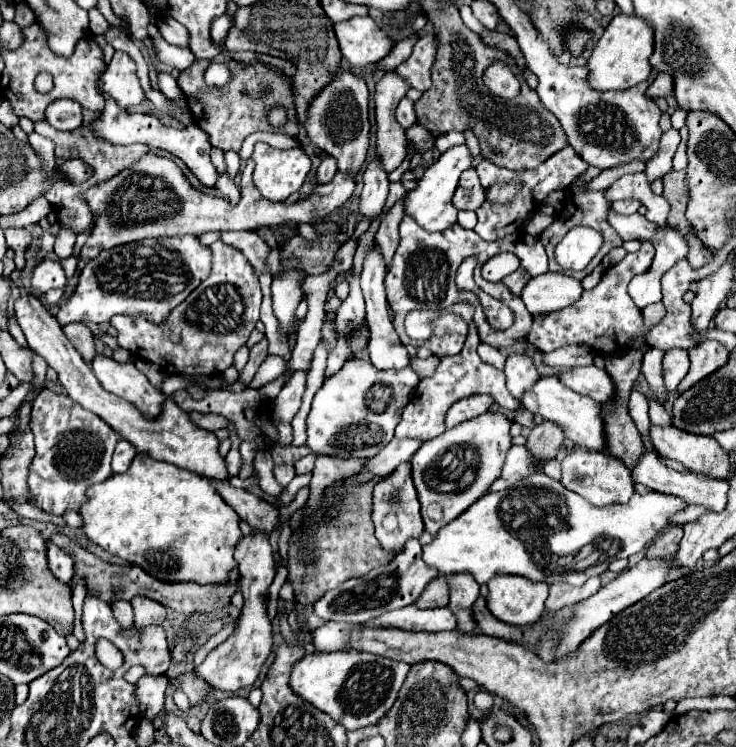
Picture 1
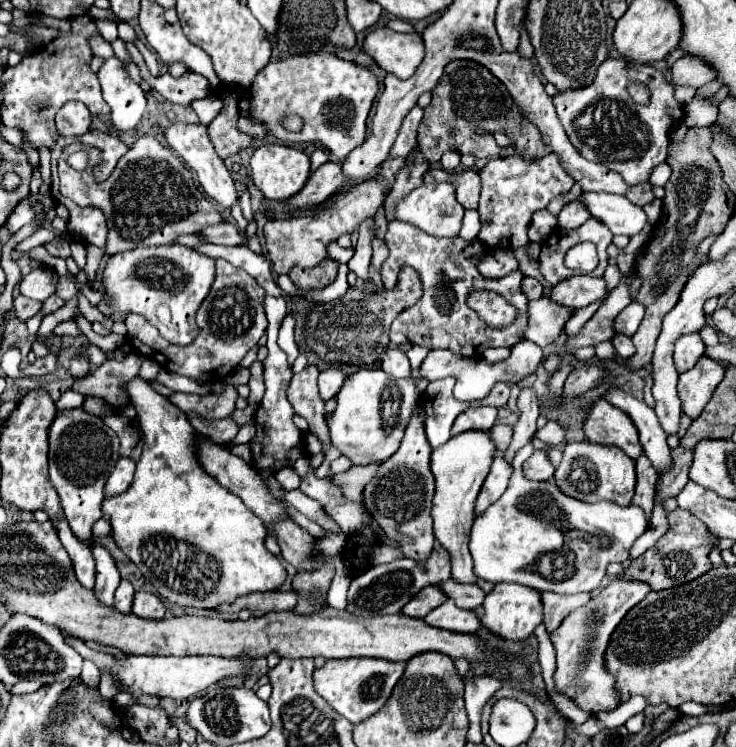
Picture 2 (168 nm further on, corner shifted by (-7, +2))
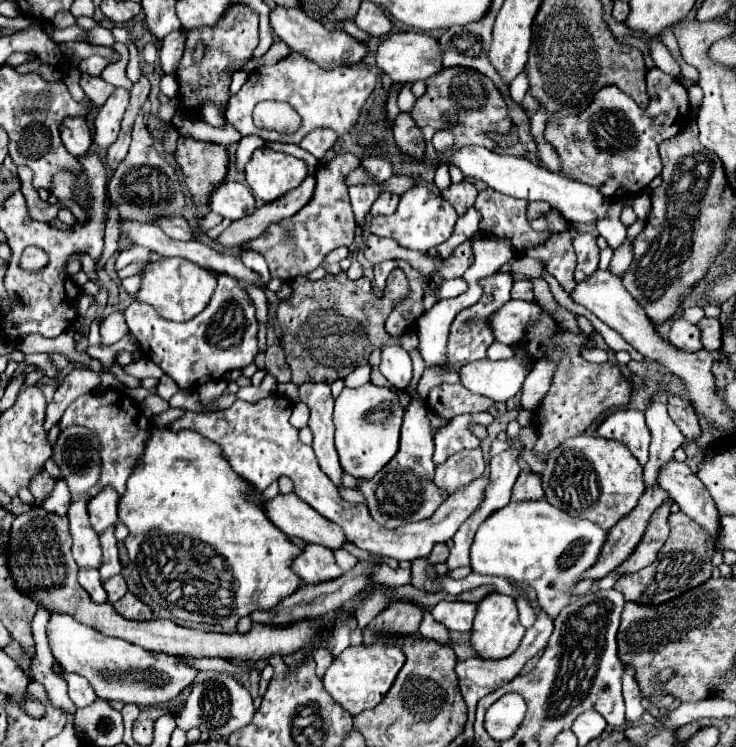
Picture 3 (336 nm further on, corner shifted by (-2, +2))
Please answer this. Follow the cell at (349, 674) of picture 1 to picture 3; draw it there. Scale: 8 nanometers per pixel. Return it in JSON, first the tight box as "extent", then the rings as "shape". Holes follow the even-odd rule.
{"extent":[323,645,405,715],"shape":[[[385,645],[347,647],[339,657],[333,659],[331,667],[323,677],[323,685],[335,703],[339,703],[351,715],[357,715],[361,711],[373,709],[385,697],[403,663],[405,655],[401,647],[385,647]]]}

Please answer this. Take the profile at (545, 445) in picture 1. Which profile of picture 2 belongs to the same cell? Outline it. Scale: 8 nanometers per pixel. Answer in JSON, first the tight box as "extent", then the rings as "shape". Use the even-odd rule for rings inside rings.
{"extent":[522,451,554,481],"shape":[[[534,451],[534,455],[522,465],[522,473],[530,481],[550,481],[554,475],[554,467],[544,451]]]}

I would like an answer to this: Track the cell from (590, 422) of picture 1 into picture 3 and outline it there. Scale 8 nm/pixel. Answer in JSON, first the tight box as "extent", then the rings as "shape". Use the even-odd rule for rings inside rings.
{"extent":[597,409,649,465],"shape":[[[619,409],[615,413],[611,413],[599,427],[597,427],[597,435],[605,437],[605,439],[613,439],[619,443],[625,443],[627,449],[635,455],[635,459],[645,465],[649,455],[649,429],[645,425],[645,415],[643,411],[637,409]]]}

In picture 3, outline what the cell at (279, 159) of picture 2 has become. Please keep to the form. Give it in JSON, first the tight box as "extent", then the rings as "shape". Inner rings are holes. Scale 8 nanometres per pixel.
{"extent":[244,149,307,203],"shape":[[[255,149],[244,170],[253,195],[263,203],[275,201],[307,177],[307,163],[287,153]]]}

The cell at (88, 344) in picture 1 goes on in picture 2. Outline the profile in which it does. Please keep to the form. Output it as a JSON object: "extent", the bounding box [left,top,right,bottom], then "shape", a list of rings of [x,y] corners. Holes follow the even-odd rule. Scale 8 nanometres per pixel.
{"extent":[70,355,90,379],"shape":[[[76,355],[70,363],[70,373],[74,379],[82,379],[86,377],[90,371],[90,363],[88,363],[88,357],[86,355]]]}

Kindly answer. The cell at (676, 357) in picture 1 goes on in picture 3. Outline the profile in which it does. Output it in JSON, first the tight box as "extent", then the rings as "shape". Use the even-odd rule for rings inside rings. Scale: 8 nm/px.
{"extent":[669,319,701,353],"shape":[[[675,319],[671,325],[671,333],[669,333],[669,341],[687,353],[697,353],[701,351],[701,333],[697,325],[691,325],[683,319]]]}

